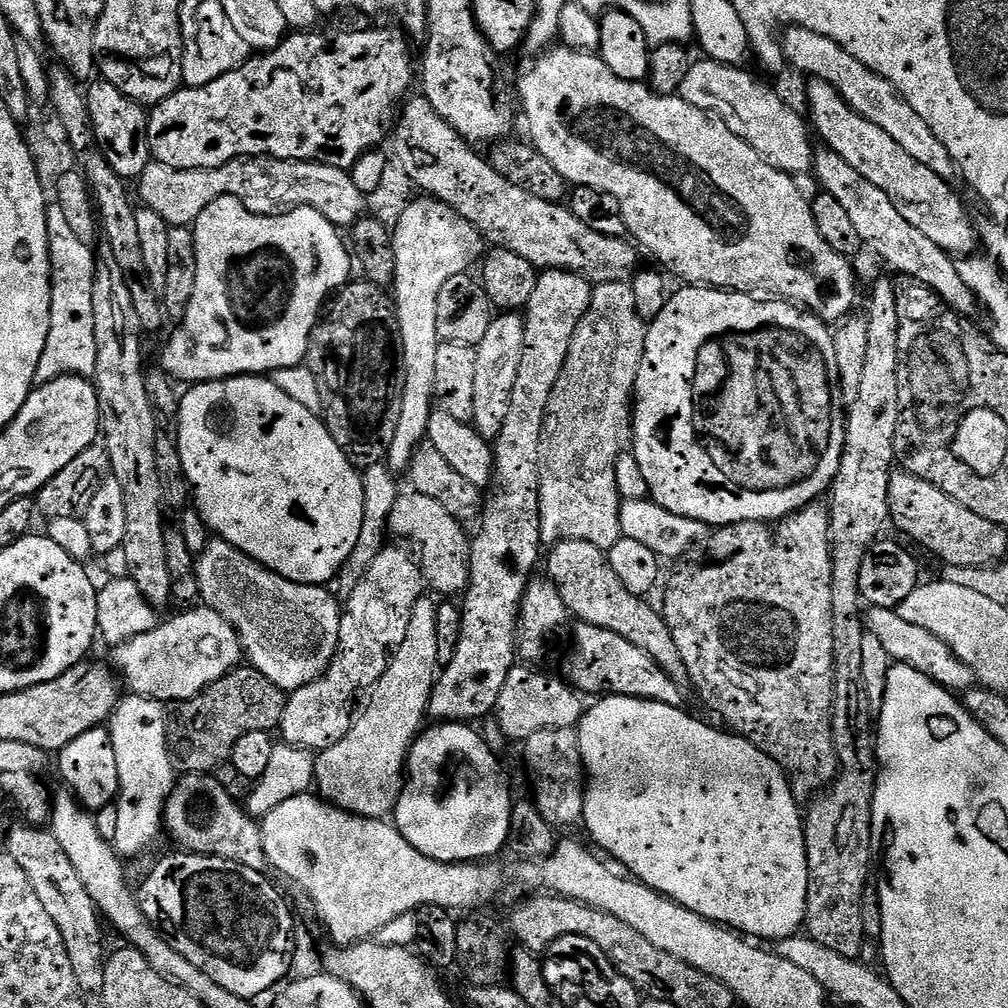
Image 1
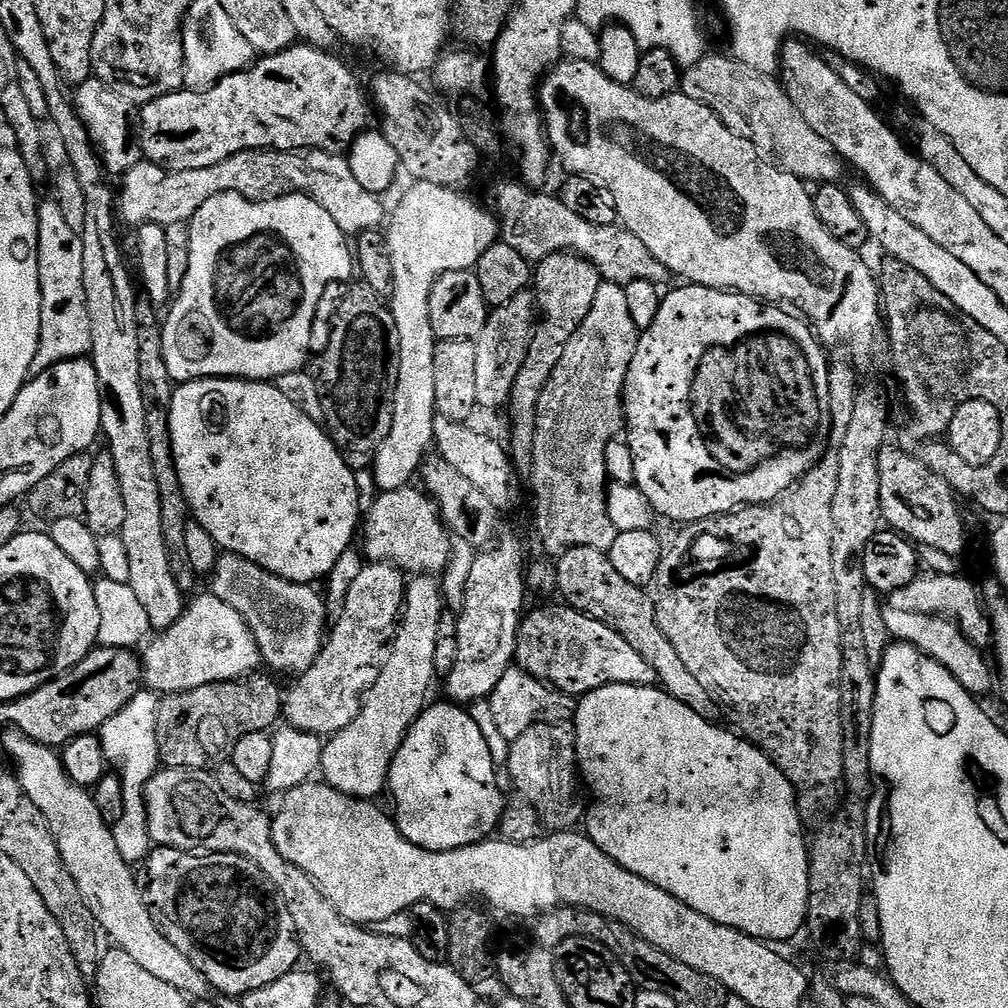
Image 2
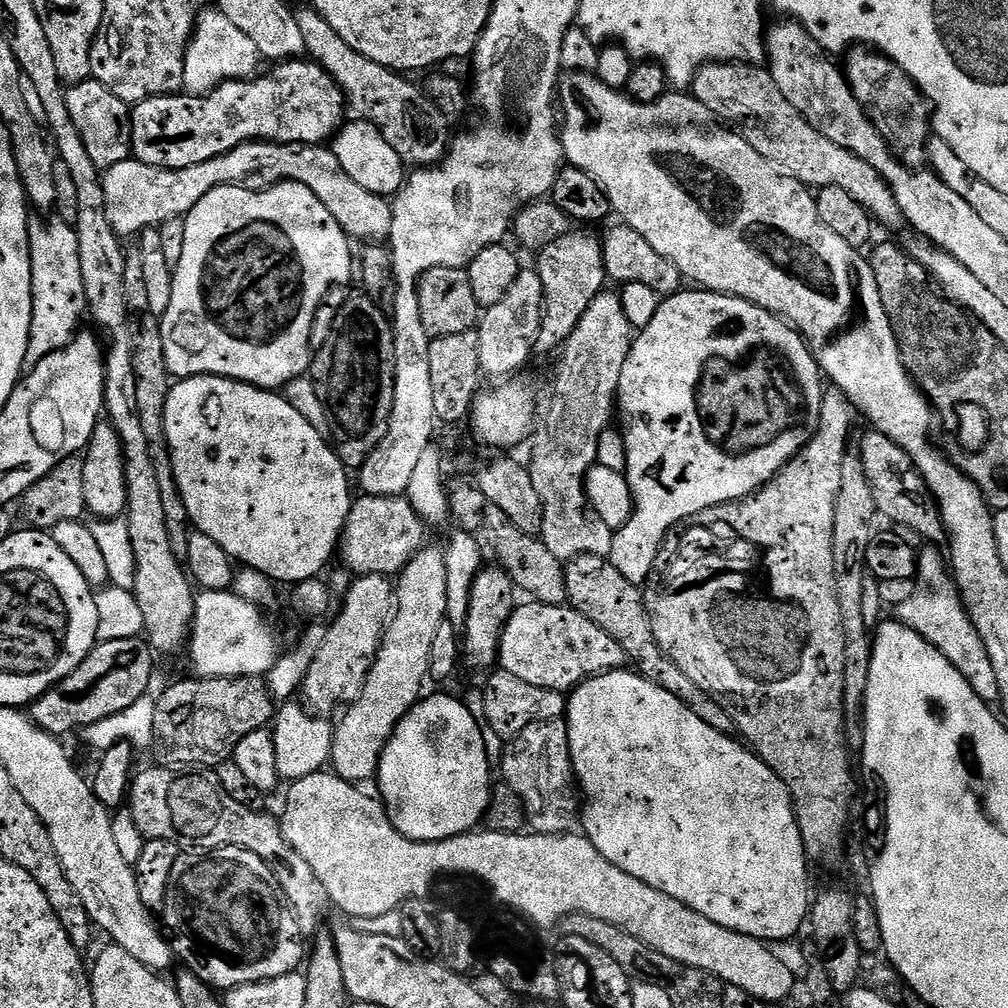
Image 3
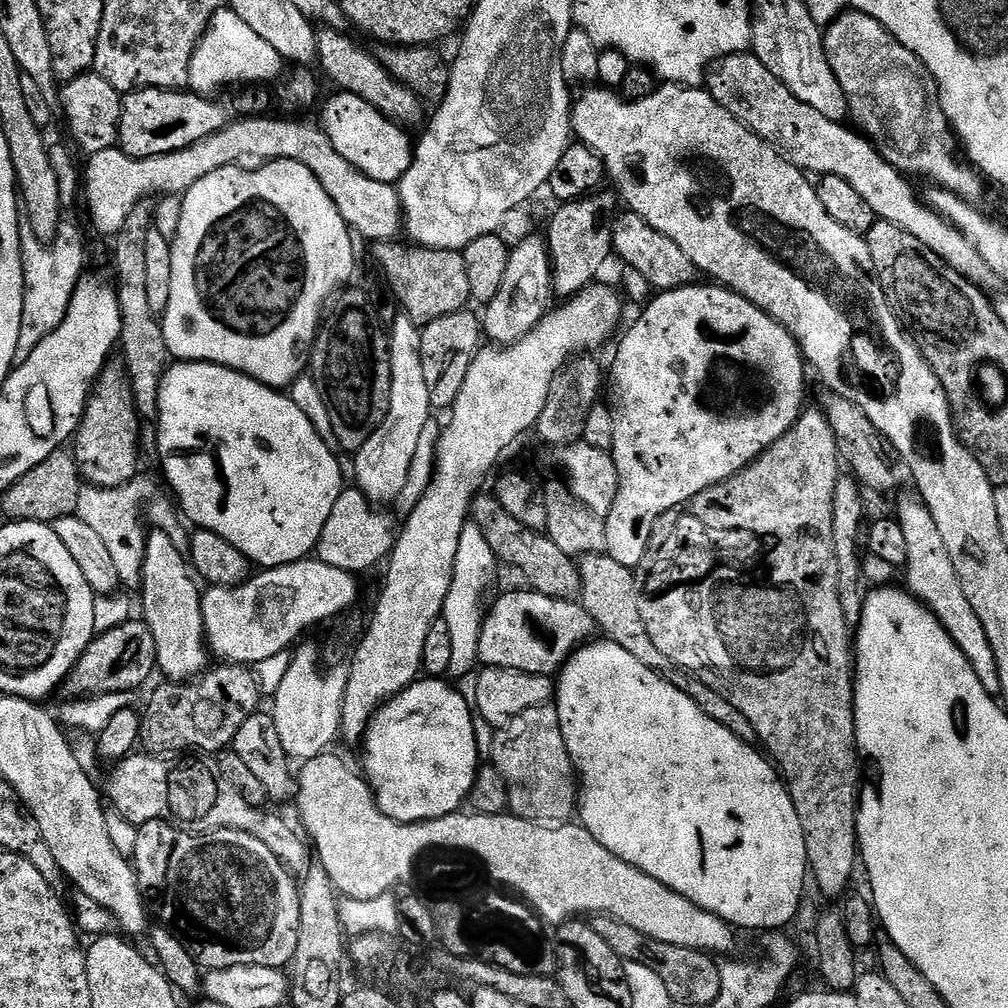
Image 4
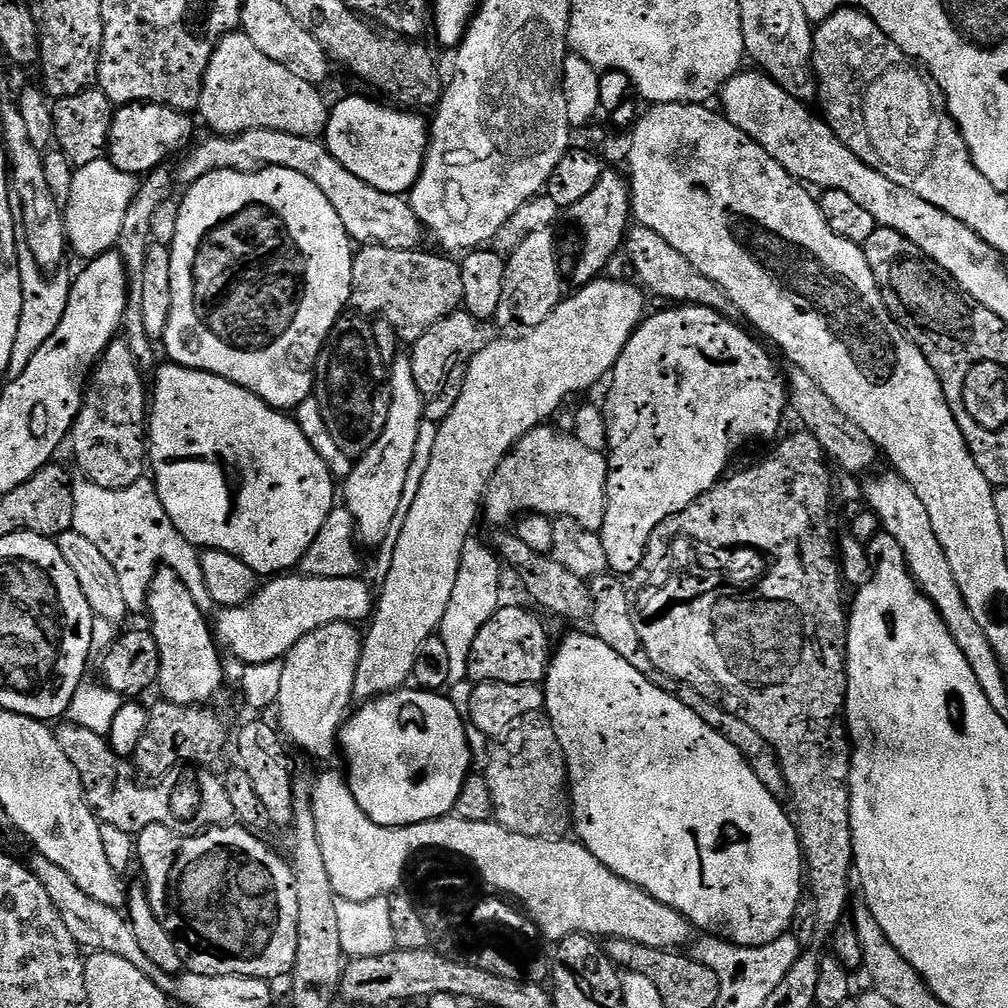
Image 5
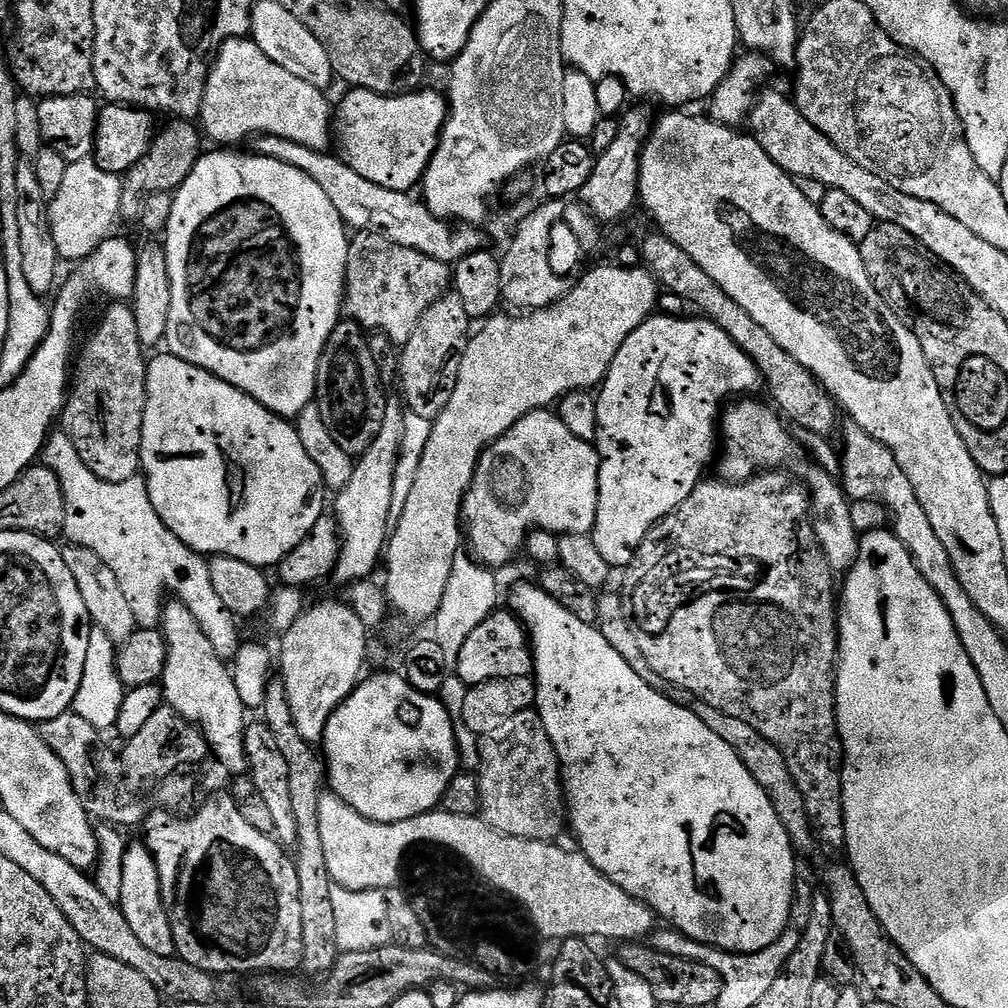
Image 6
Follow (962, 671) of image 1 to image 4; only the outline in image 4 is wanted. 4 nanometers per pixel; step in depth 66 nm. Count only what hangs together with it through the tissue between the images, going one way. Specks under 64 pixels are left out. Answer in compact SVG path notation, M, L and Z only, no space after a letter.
M902 500L896 521L906 541L907 562L904 571L907 591L935 617L940 628L977 675L978 682L992 697L999 697L998 666L994 662L994 650L990 650L990 638L986 638L986 630L982 630L978 614L974 614L970 602L966 602L966 594L962 594L962 582L958 582L958 574L954 574L954 562L950 562L950 554L946 554L946 546L942 542L942 534L938 533L934 516L925 505L912 511L907 501Z

